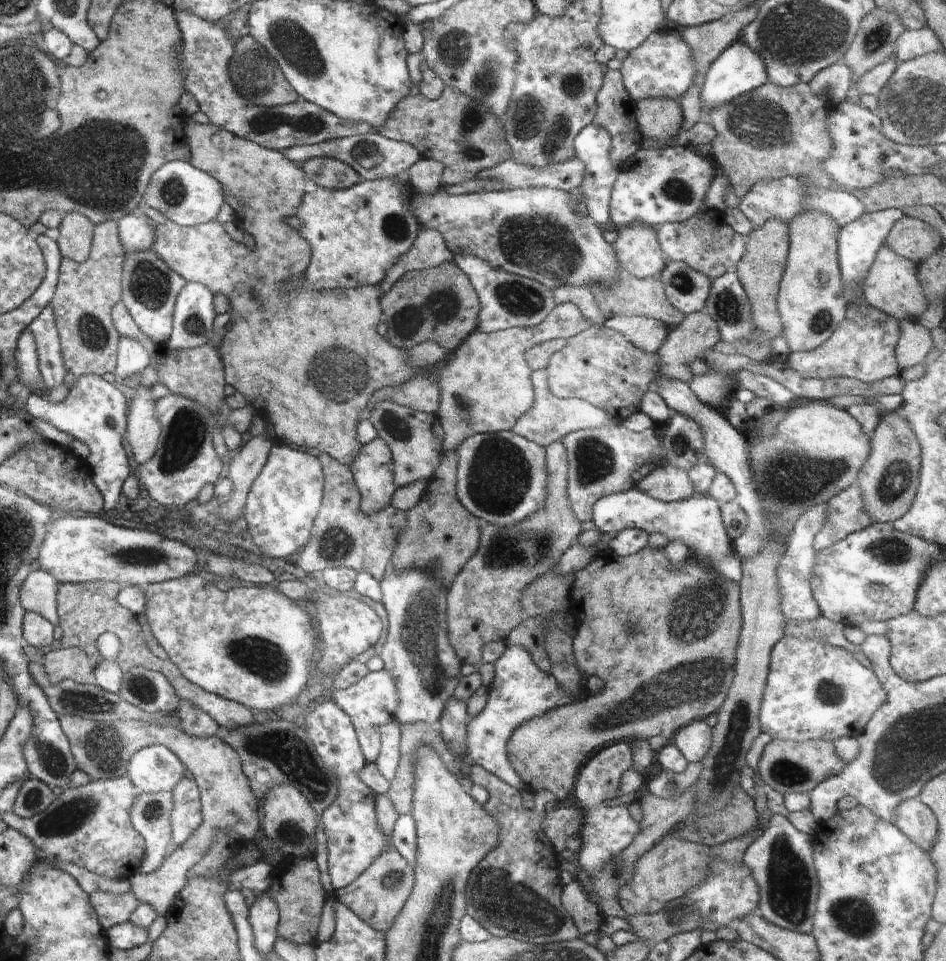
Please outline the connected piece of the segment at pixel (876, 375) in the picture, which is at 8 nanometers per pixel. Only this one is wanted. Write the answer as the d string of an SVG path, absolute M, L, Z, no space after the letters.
M859 286L844 287L843 295L846 297L848 308L844 320L832 336L811 351L789 352L787 359L794 372L823 379L846 377L868 384L900 374L899 364L895 359L895 346L900 332L899 322L870 306L859 292Z

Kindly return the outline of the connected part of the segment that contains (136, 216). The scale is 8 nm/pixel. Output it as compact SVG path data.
M132 212L118 221L120 239L128 253L147 251L154 240L154 223L141 212Z

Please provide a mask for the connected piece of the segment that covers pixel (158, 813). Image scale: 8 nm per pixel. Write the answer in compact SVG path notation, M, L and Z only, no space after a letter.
M141 791L131 810L133 826L145 838L145 858L140 872L151 875L171 851L170 813L173 796L166 791L147 793Z

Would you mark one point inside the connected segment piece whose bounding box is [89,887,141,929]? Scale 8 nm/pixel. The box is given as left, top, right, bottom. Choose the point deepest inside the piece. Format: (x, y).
(112, 909)

